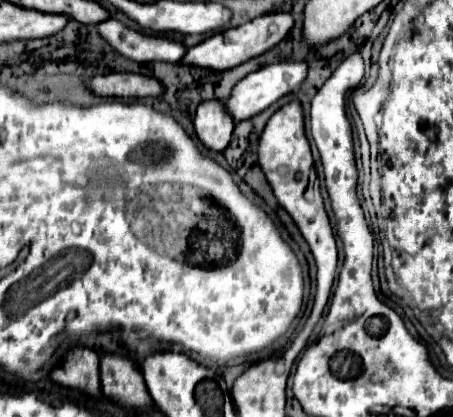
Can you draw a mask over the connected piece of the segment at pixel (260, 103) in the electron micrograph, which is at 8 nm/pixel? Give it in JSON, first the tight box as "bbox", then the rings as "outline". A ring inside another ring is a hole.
{"bbox":[224,62,308,122],"outline":[[[278,62],[278,64],[270,64],[268,68],[260,68],[252,74],[248,74],[244,80],[240,80],[240,84],[236,84],[236,88],[232,88],[232,96],[228,96],[228,100],[224,100],[224,106],[226,106],[228,114],[234,118],[234,122],[248,120],[248,118],[260,114],[262,110],[266,110],[278,98],[294,92],[296,86],[304,80],[306,70],[308,70],[308,66],[304,62]]]}

